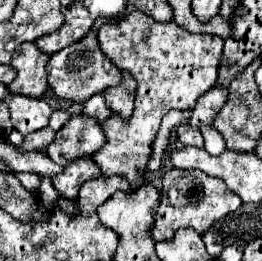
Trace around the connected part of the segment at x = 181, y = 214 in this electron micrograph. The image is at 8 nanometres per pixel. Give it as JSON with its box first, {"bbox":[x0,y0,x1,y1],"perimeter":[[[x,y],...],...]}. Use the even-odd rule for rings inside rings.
{"bbox":[152,168,242,242],"perimeter":[[[174,168],[174,170],[170,170],[170,172],[164,174],[162,204],[160,204],[158,210],[156,210],[156,222],[154,222],[154,228],[152,228],[152,236],[154,236],[156,242],[170,240],[178,228],[186,228],[186,226],[194,228],[198,234],[204,234],[216,220],[220,220],[220,218],[226,216],[228,212],[238,210],[238,206],[242,204],[240,196],[234,194],[234,192],[226,186],[224,180],[220,180],[220,178],[210,178],[210,176],[206,176],[206,174],[204,174],[204,176],[200,174],[200,186],[190,188],[190,200],[186,200],[186,204],[180,204],[180,206],[172,204],[172,202],[168,200],[168,190],[170,190],[172,182],[176,182],[178,178],[190,176],[190,174],[198,174],[198,172],[196,172],[196,170],[192,170],[192,172],[190,172],[190,170],[188,170],[188,172],[182,172],[182,170],[176,170],[176,168]]]}

